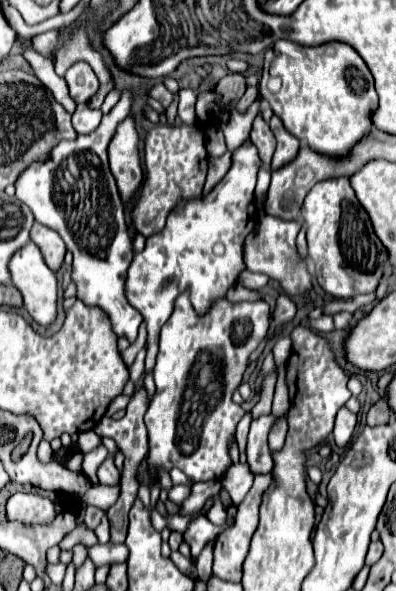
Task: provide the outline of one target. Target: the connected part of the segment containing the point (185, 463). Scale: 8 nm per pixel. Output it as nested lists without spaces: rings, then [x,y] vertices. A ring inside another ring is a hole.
[[[179,296],[171,318],[161,326],[159,332],[159,352],[153,368],[157,392],[145,412],[145,426],[149,430],[147,462],[151,470],[157,472],[157,468],[179,468],[193,482],[215,480],[225,474],[225,470],[231,466],[229,448],[235,440],[235,426],[245,414],[241,406],[233,404],[231,396],[241,384],[249,354],[259,346],[269,330],[269,318],[271,308],[265,300],[231,304],[227,298],[223,298],[219,304],[213,304],[207,316],[195,316],[187,296]]]

